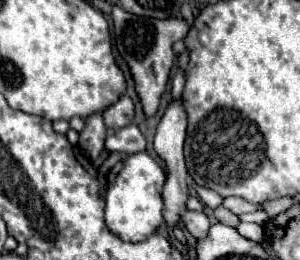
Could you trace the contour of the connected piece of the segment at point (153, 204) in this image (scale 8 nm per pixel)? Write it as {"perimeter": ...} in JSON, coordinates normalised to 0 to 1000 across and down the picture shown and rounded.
{"perimeter":[[[457,585],[390,623],[377,654],[357,669],[357,792],[350,792],[357,877],[397,915],[430,931],[470,931],[497,915],[543,854],[537,823],[543,708],[550,708],[550,662],[490,585]]]}

